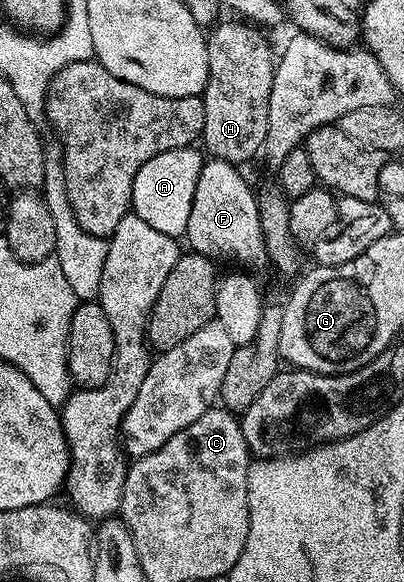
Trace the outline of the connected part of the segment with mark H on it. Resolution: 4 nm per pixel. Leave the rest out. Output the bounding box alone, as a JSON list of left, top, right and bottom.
[201,18,277,166]

